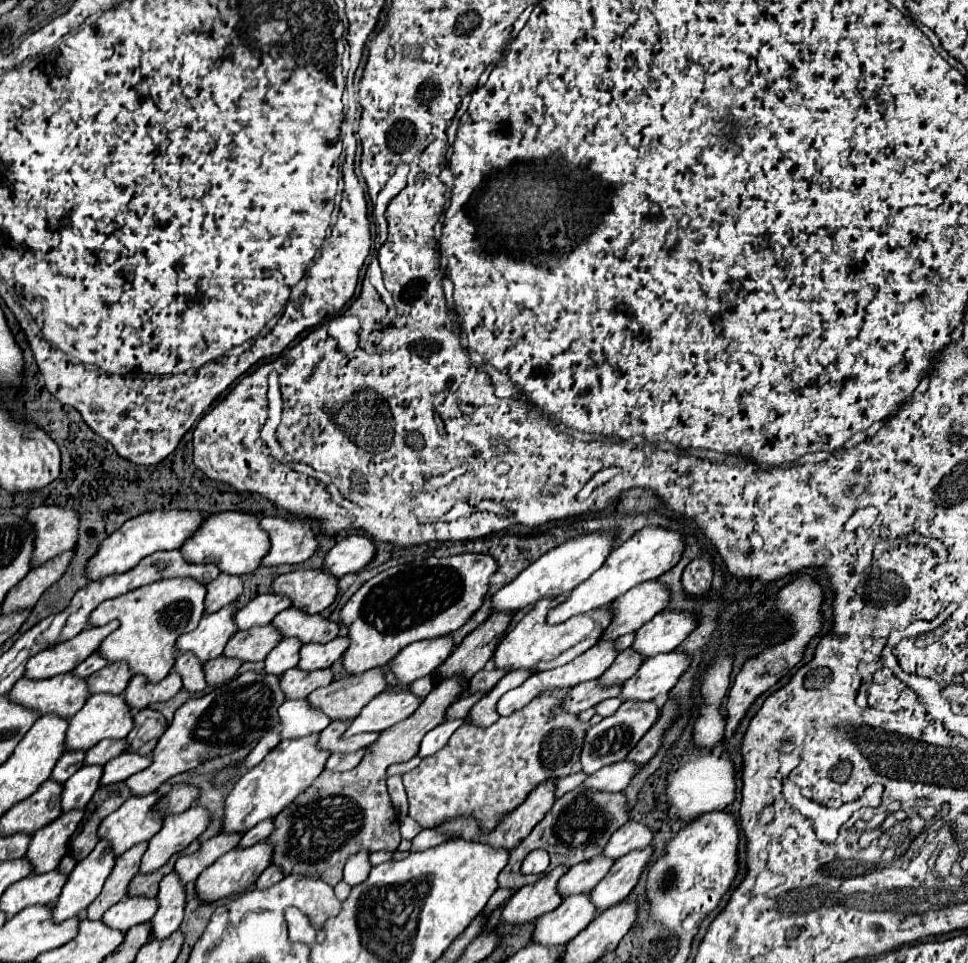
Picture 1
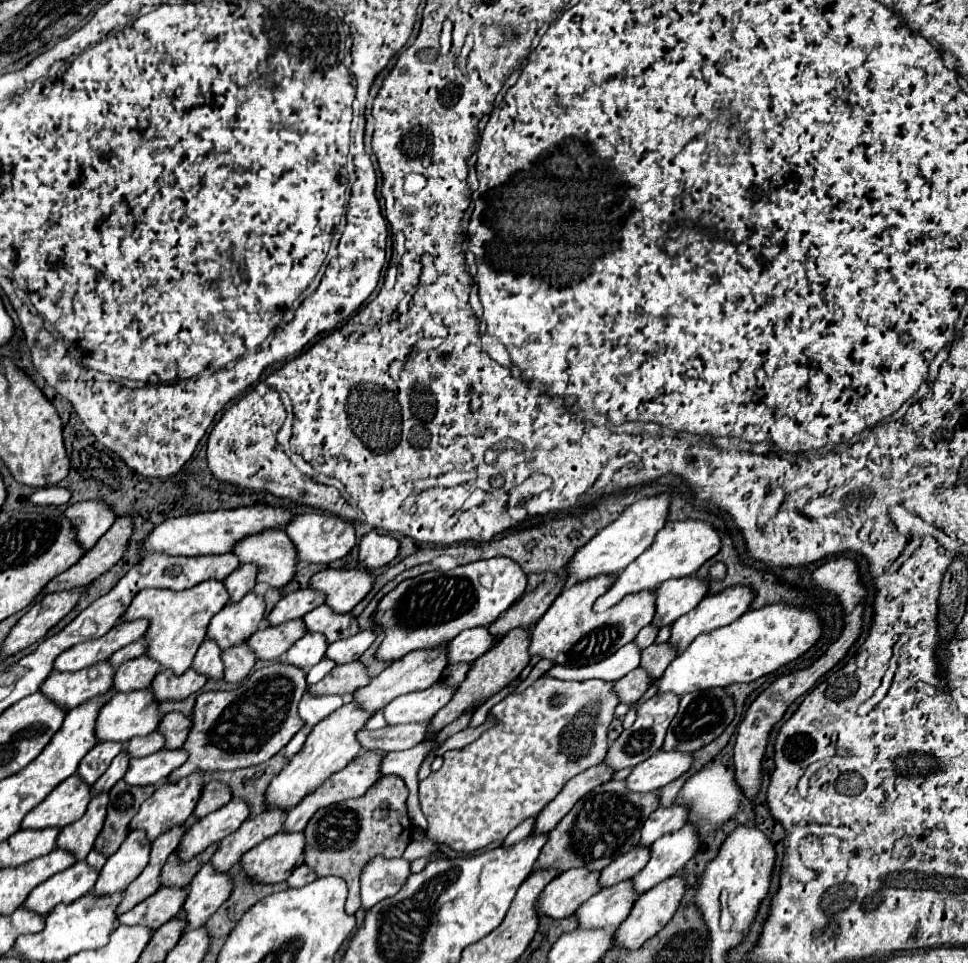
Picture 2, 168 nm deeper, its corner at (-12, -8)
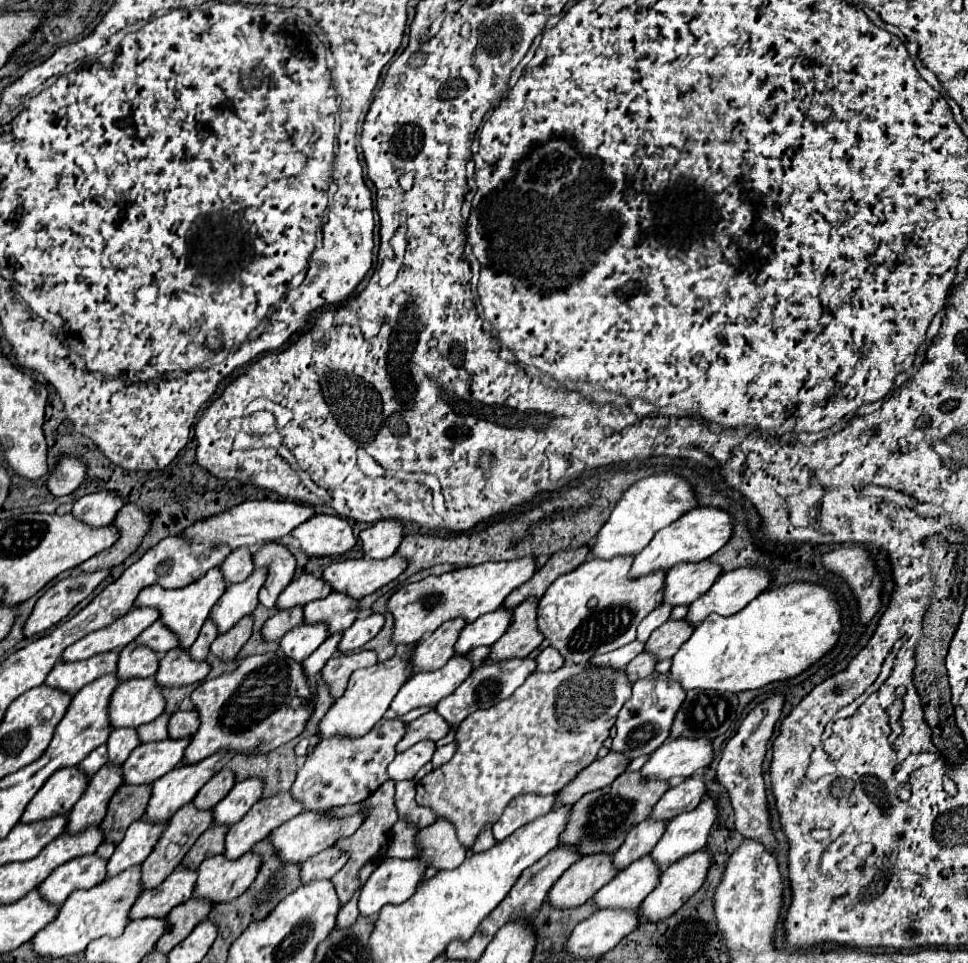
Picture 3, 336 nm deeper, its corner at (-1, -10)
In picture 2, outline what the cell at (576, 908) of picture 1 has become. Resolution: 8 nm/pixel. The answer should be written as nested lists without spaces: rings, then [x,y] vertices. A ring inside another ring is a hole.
[[[632,879],[620,881],[618,885],[604,887],[592,895],[578,911],[578,923],[584,929],[614,929],[630,915],[638,893],[634,891]]]

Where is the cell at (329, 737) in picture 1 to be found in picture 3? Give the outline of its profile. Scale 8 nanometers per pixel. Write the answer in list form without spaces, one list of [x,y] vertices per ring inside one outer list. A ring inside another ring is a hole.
[[[433,709],[421,717],[417,717],[415,721],[405,725],[405,737],[397,743],[397,753],[409,749],[411,745],[419,743],[421,739],[431,739],[431,741],[439,741],[441,737],[445,737],[449,733],[449,725],[445,723],[445,719]]]

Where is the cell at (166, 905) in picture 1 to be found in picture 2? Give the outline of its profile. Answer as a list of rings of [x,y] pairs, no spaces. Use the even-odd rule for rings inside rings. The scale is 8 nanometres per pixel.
[[[206,863],[188,885],[188,897],[184,903],[184,911],[188,913],[188,929],[204,925],[206,919],[216,913],[224,901],[228,901],[232,889],[234,883],[228,873],[216,871],[212,863]]]

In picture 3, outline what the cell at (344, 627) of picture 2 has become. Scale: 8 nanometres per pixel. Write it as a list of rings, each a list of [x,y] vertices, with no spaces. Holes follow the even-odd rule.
[[[331,593],[325,599],[307,603],[303,613],[309,625],[323,623],[331,635],[343,633],[357,619],[357,601],[345,597],[343,593]]]

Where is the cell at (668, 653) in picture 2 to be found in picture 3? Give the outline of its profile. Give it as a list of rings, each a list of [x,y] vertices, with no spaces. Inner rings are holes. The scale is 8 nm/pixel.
[[[683,619],[665,621],[665,625],[661,625],[651,633],[651,637],[645,643],[645,651],[653,653],[657,661],[673,659],[673,655],[679,651],[679,645],[685,643],[691,637],[691,633],[693,633],[693,627]]]

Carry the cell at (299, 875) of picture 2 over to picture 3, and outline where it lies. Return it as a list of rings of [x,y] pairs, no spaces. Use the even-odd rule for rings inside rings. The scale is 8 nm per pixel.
[[[329,847],[321,853],[317,853],[315,857],[311,857],[309,861],[301,863],[299,867],[299,879],[301,883],[307,881],[317,881],[317,879],[331,879],[347,861],[347,853],[341,853],[335,847]]]

